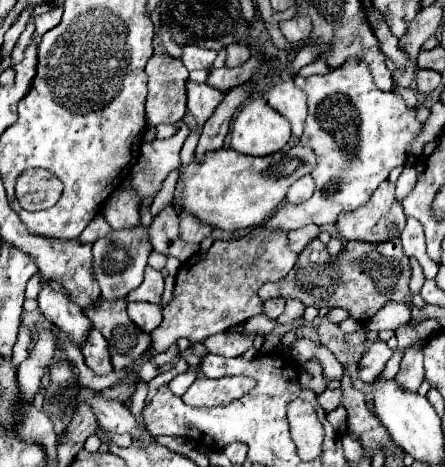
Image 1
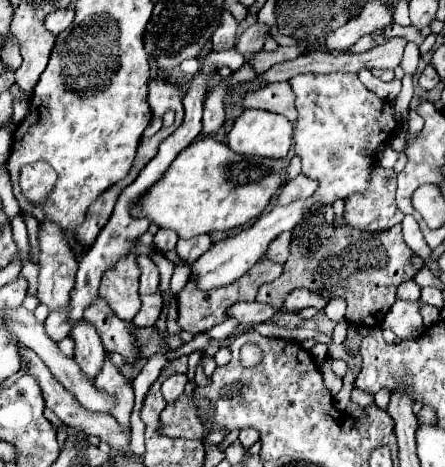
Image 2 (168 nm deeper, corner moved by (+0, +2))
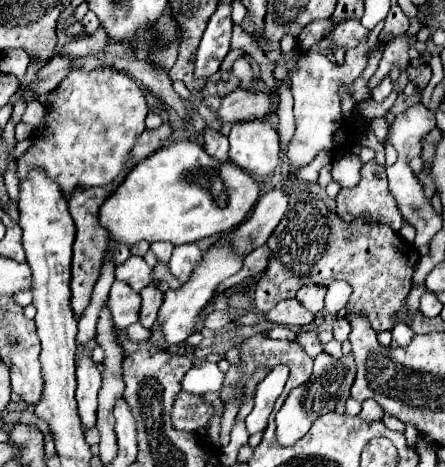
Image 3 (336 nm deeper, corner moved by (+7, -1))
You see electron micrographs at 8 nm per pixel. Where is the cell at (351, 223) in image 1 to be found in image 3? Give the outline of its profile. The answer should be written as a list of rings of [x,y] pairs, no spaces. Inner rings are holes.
[[[376,160],[364,164],[362,168],[362,180],[358,186],[354,188],[342,188],[340,194],[336,196],[336,214],[346,220],[346,222],[352,222],[352,220],[358,220],[358,218],[364,218],[368,224],[388,224],[392,226],[394,232],[400,230],[400,226],[404,224],[398,208],[396,208],[396,202],[392,200],[392,196],[388,196],[388,180],[386,180],[386,172],[382,166],[378,166]]]

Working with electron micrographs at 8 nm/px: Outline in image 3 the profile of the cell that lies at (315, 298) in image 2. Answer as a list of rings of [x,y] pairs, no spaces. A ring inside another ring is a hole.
[[[308,284],[308,286],[302,286],[296,294],[298,302],[302,302],[302,306],[306,306],[312,314],[318,314],[322,310],[322,304],[324,304],[324,294],[326,294],[326,288],[324,286],[316,286],[316,284]]]

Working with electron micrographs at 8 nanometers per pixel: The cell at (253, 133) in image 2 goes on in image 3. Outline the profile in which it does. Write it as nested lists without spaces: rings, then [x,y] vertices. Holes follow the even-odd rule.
[[[270,120],[236,122],[228,140],[230,160],[254,176],[270,174],[280,162],[278,130]]]

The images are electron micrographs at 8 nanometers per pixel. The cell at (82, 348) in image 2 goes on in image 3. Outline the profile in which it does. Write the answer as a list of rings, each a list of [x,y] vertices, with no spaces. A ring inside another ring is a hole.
[[[80,348],[76,356],[76,400],[78,400],[78,414],[82,420],[82,426],[90,428],[96,424],[96,398],[100,392],[102,376],[96,368],[96,362],[90,356],[90,348]]]

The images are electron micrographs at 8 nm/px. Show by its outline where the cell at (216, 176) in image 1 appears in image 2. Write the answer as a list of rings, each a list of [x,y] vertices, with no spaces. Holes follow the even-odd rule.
[[[203,137],[175,157],[171,169],[167,169],[167,173],[147,193],[143,193],[135,205],[131,205],[131,215],[147,217],[149,223],[155,223],[159,229],[173,229],[179,237],[187,239],[203,233],[243,227],[265,211],[271,197],[283,185],[287,165],[287,159],[237,155],[225,143],[219,143],[213,137]],[[235,167],[239,167],[245,183],[239,183],[233,177]],[[245,171],[261,171],[261,177],[247,181]]]

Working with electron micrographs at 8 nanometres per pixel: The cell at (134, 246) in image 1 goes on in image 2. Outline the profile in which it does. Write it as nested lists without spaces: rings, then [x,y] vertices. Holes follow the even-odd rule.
[[[129,255],[103,275],[99,295],[109,303],[109,307],[115,311],[119,319],[133,321],[137,311],[141,309],[137,289],[139,289],[139,267],[135,263],[135,255]]]

